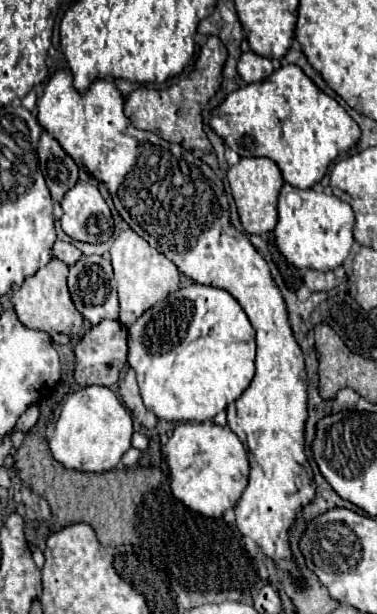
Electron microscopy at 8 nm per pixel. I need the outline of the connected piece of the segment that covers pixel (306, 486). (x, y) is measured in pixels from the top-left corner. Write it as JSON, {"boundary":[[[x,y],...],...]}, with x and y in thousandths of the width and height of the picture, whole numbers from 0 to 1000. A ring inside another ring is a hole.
{"boundary":[[[151,116],[125,132],[119,151],[98,161],[98,197],[125,217],[162,230],[162,239],[194,256],[194,262],[204,262],[204,269],[225,272],[257,295],[273,295],[284,301],[305,340],[358,379],[390,389],[422,412],[454,422],[469,438],[507,451],[517,461],[597,471],[602,477],[613,477],[655,510],[682,542],[682,604],[655,637],[602,663],[607,695],[639,718],[650,718],[666,757],[660,790],[623,822],[629,862],[650,875],[671,878],[692,891],[692,897],[719,907],[740,923],[788,940],[788,923],[772,910],[772,897],[761,888],[761,865],[798,826],[814,822],[836,806],[830,767],[804,735],[804,699],[814,686],[809,588],[798,565],[777,552],[777,539],[761,523],[761,500],[735,464],[719,454],[714,432],[666,399],[666,393],[645,379],[623,376],[607,363],[607,331],[597,321],[592,295],[549,265],[538,265],[507,246],[427,226],[416,217],[353,207],[347,197],[326,187],[326,155],[305,142],[305,135],[284,129],[252,129],[225,151],[210,151],[194,142],[188,116]]]}

